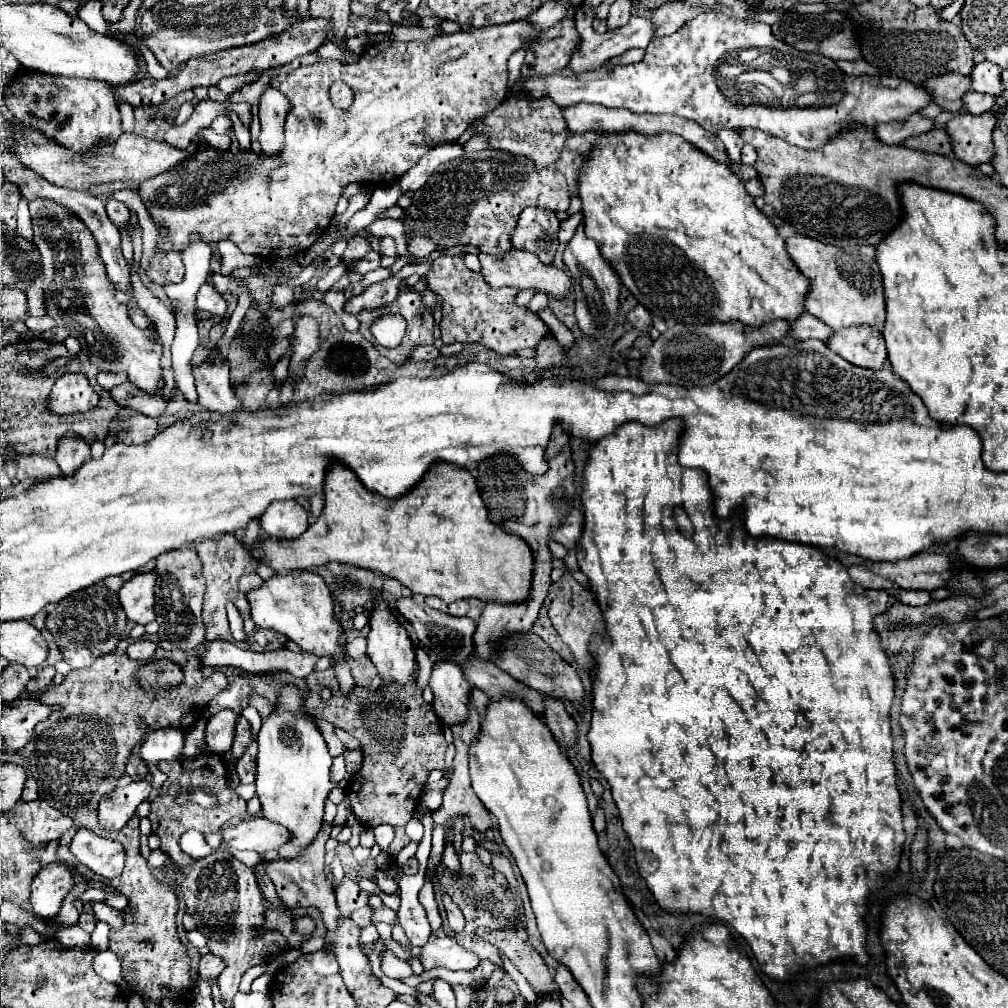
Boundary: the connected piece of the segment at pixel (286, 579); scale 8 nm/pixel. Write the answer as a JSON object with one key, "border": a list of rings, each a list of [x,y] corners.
{"border":[[[294,570],[282,576],[278,574],[266,580],[260,588],[246,594],[246,598],[252,608],[252,620],[258,626],[286,634],[306,652],[332,658],[332,670],[344,696],[348,696],[356,688],[354,676],[350,674],[350,668],[344,662],[346,642],[340,642],[344,628],[334,620],[334,600],[330,596],[330,588],[326,586],[320,574],[308,570]]]}

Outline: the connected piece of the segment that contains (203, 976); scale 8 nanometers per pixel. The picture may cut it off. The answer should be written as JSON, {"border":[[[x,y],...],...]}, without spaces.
{"border":[[[204,954],[204,956],[200,958],[200,962],[198,962],[198,970],[196,970],[196,972],[198,972],[198,978],[212,984],[212,996],[214,996],[214,998],[220,996],[220,990],[216,988],[214,980],[218,980],[218,974],[220,974],[224,968],[226,968],[224,960],[218,958],[218,956],[214,956],[214,954]]]}

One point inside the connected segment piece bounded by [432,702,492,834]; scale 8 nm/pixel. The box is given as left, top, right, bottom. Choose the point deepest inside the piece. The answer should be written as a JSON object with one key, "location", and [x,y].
{"location":[459,798]}

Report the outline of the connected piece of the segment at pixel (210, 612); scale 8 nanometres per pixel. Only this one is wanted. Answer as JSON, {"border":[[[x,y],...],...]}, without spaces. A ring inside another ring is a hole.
{"border":[[[224,534],[220,540],[214,542],[202,542],[196,546],[198,556],[202,560],[202,572],[206,578],[206,594],[204,594],[204,608],[202,608],[202,620],[206,626],[206,642],[214,640],[228,640],[232,642],[228,622],[226,622],[226,602],[236,596],[238,592],[238,580],[244,574],[252,574],[258,568],[258,562],[252,558],[250,552],[242,546],[242,542],[236,540],[234,534]]]}

